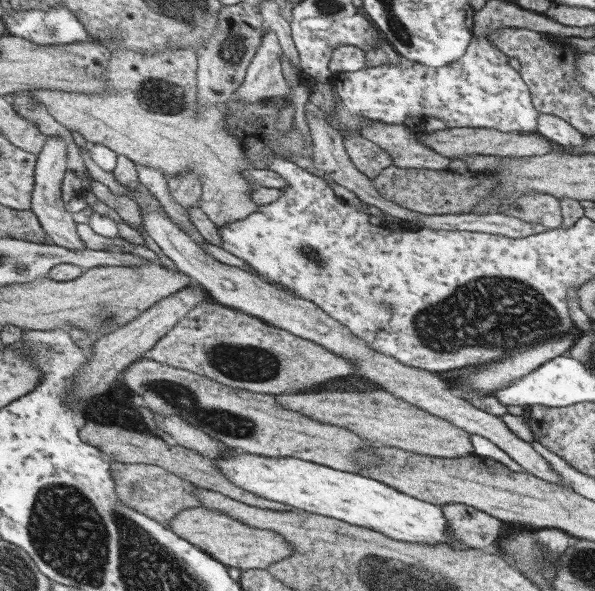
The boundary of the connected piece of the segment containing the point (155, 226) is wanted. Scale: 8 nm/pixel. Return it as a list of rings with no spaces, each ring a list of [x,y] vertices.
[[[139,182],[125,184],[123,188],[125,188],[123,196],[127,196],[129,200],[133,200],[139,206],[139,210],[141,210],[141,226],[147,232],[147,236],[177,266],[177,270],[187,274],[197,286],[201,286],[207,292],[207,296],[211,296],[211,300],[215,304],[221,304],[225,308],[237,310],[237,312],[247,314],[247,316],[255,316],[257,320],[265,320],[265,324],[271,324],[273,328],[287,330],[287,332],[291,332],[295,336],[311,340],[313,344],[329,350],[331,354],[337,354],[337,356],[353,362],[357,366],[357,374],[365,376],[369,382],[375,382],[377,386],[381,386],[381,390],[391,392],[391,394],[403,398],[405,402],[415,404],[417,408],[421,408],[421,410],[425,410],[425,412],[429,412],[429,414],[433,414],[433,416],[437,416],[441,420],[447,420],[451,426],[457,426],[459,430],[463,430],[467,434],[477,434],[477,436],[487,438],[499,450],[503,450],[513,462],[517,462],[527,474],[531,474],[531,476],[535,476],[539,480],[563,486],[567,490],[573,490],[571,486],[563,484],[561,476],[553,470],[553,466],[529,442],[525,442],[525,440],[517,438],[515,434],[511,434],[507,430],[507,426],[501,422],[501,418],[491,416],[491,414],[475,408],[471,402],[459,398],[455,394],[455,390],[451,390],[451,386],[447,382],[439,380],[433,372],[411,368],[411,366],[403,366],[395,358],[381,356],[381,354],[373,352],[359,338],[355,338],[347,328],[343,328],[341,324],[331,320],[325,312],[321,312],[317,308],[317,304],[313,304],[309,300],[285,296],[281,290],[265,284],[257,276],[253,276],[253,274],[249,274],[249,272],[245,272],[241,268],[227,266],[227,264],[221,264],[221,262],[213,260],[213,256],[209,256],[201,246],[197,246],[177,224],[173,224],[171,220],[167,220],[163,216],[163,210],[159,210],[159,200],[147,188],[141,188]]]

